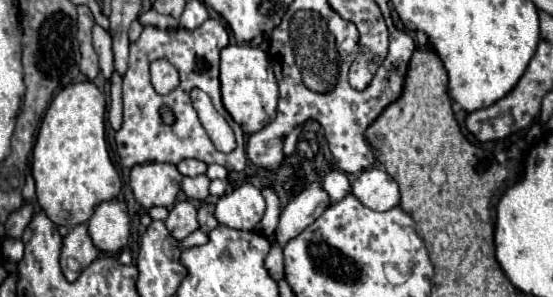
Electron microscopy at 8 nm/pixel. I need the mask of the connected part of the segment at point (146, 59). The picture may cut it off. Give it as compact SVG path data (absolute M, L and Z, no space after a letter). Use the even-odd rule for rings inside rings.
M207 19L201 27L189 31L189 29L157 29L157 27L145 27L141 37L131 45L129 51L129 67L123 75L123 123L121 129L115 133L115 143L117 143L117 153L121 157L121 165L125 167L133 167L137 163L145 163L145 161L169 161L169 163L179 163L181 159L199 159L207 165L211 163L219 163L223 167L227 167L227 171L243 171L245 169L245 161L247 161L247 153L245 153L245 135L241 131L241 127L229 117L229 113L225 111L223 103L221 103L221 89L219 89L219 53L223 47L227 47L229 43L229 33L225 31L225 27L215 21L215 19ZM155 59L167 59L169 63L175 65L175 69L179 71L181 83L177 89L173 89L167 95L159 95L149 81L149 65ZM191 89L203 89L215 109L225 117L225 121L229 121L235 139L237 139L237 147L235 151L231 151L229 155L221 153L215 149L215 145L211 143L209 135L205 133L197 111L191 105L189 99L189 91ZM167 107L175 121L169 125L169 129L159 129L159 109Z

